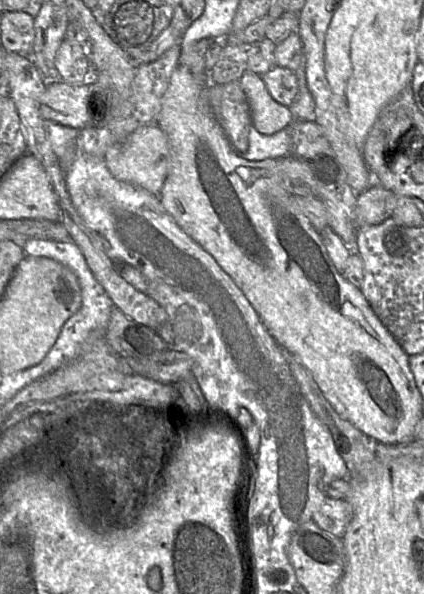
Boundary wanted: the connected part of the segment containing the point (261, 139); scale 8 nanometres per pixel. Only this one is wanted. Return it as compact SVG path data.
M254 126L249 131L249 146L246 151L237 150L230 141L234 151L247 161L263 161L267 158L285 157L290 149L290 130L285 128L278 133L262 134Z

